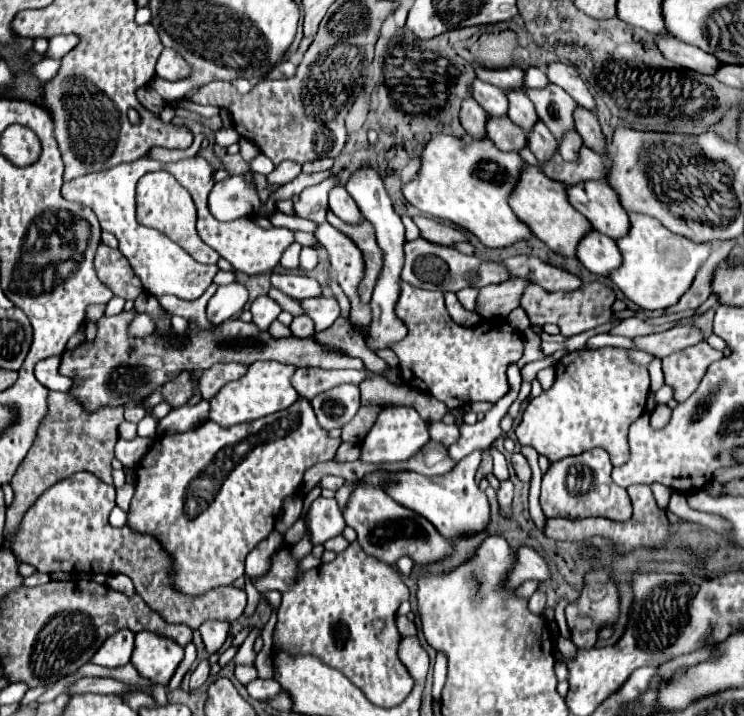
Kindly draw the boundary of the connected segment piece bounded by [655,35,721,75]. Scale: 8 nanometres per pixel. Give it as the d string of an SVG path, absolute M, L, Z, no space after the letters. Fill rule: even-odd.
M661 35L655 37L659 51L673 63L685 67L685 69L693 69L697 73L705 73L705 75L713 75L719 67L721 61L717 61L717 57L705 53L703 49L697 49L689 43L683 43L671 35Z

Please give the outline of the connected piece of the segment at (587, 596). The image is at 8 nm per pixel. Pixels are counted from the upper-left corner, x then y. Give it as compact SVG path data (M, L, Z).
M591 569L585 575L585 587L581 597L565 607L565 617L567 617L567 625L571 629L571 637L573 643L579 649L589 649L595 645L597 641L597 629L603 623L613 623L617 619L619 613L619 593L617 587L613 587L613 577L605 571L605 569Z

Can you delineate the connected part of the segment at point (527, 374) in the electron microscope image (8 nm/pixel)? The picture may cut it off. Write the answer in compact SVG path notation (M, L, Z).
M552 357L545 358L545 361L533 361L533 363L527 363L523 369L521 369L521 375L523 375L523 381L527 381L527 383L531 383L533 379L535 379L535 375L537 375L537 371L539 369L544 369L548 367L555 367L557 361Z

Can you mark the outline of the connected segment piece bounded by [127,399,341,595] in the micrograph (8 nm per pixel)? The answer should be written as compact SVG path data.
M297 399L289 409L283 409L281 413L273 413L269 417L261 417L257 421L249 421L249 423L241 423L241 425L233 425L233 427L219 427L217 423L213 421L205 421L185 433L173 433L173 435L161 435L157 441L151 443L149 451L145 453L145 457L141 459L141 463L137 465L135 469L135 475L137 475L137 485L135 485L135 495L133 495L133 501L131 501L131 513L129 513L129 519L127 519L127 525L131 529L137 529L139 533L149 533L153 535L169 553L173 553L173 559L175 559L175 585L187 593L187 595L201 595L213 587L221 587L221 585L231 585L237 577L243 575L243 569L245 569L245 557L247 553L259 543L263 541L275 527L275 521L281 513L281 505L287 497L295 495L297 489L301 487L303 483L303 473L315 465L315 463L321 463L321 461L331 461L337 447L341 445L341 439L337 441L329 441L327 437L327 431L323 431L315 419L315 413L313 413L313 407L309 405L309 401L301 401Z

